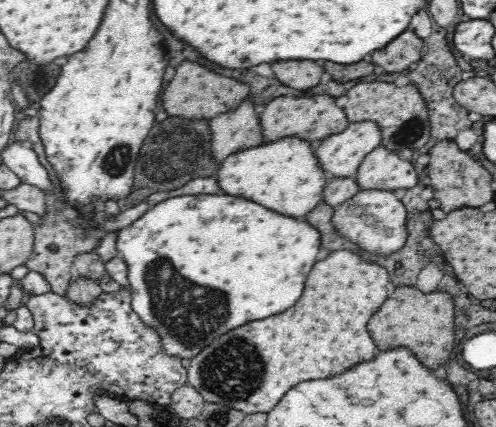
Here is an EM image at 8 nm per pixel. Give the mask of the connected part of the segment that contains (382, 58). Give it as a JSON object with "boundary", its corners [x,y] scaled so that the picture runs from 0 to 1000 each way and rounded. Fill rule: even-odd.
{"boundary":[[[823,66],[782,108],[750,124],[754,155],[770,155],[780,171],[817,171],[831,145],[843,145],[851,131],[855,98]]]}

